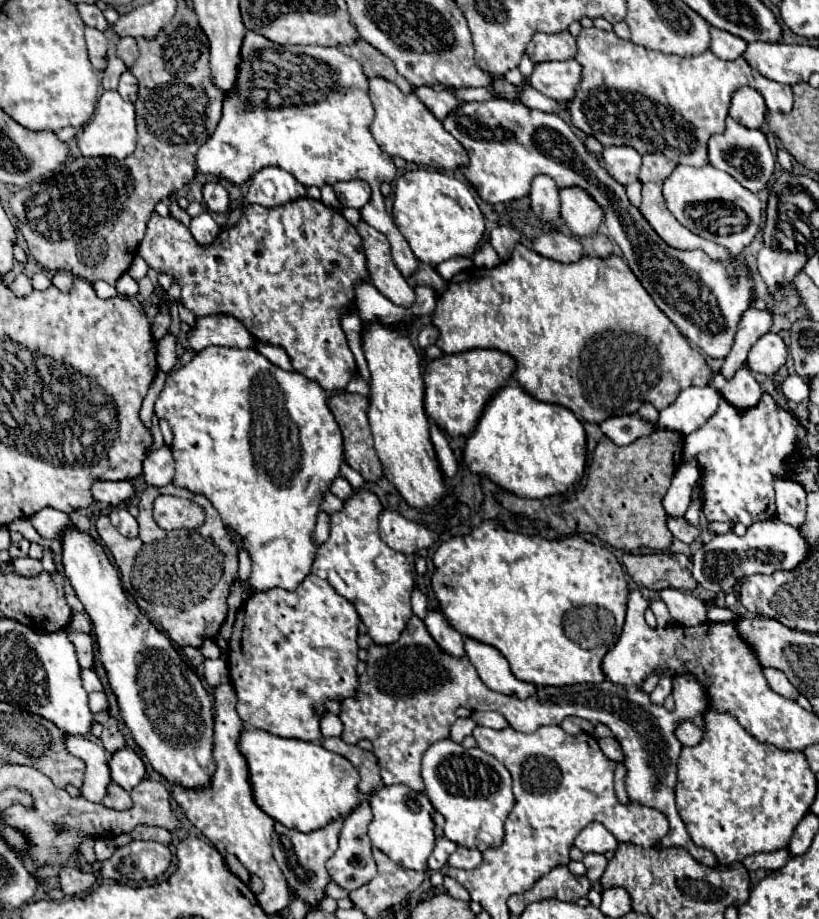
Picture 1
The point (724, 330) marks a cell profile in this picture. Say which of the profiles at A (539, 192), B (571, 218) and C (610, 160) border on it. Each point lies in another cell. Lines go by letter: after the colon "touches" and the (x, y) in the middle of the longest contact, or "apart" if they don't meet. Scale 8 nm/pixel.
A: touches (548, 176)
B: touches (592, 198)
C: touches (610, 174)

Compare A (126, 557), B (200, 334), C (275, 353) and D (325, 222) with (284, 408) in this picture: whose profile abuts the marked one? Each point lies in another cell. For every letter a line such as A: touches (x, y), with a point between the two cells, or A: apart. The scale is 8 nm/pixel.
A: touches (208, 500)
B: touches (225, 346)
C: touches (270, 361)
D: touches (311, 380)

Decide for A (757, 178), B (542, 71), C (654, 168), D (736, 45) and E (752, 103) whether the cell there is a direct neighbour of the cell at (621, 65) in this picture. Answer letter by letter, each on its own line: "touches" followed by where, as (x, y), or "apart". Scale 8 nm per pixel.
A: touches (713, 134)
B: touches (579, 78)
C: touches (662, 154)
D: touches (723, 58)
E: touches (754, 90)

